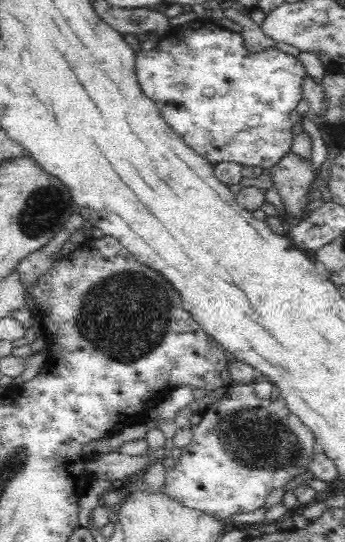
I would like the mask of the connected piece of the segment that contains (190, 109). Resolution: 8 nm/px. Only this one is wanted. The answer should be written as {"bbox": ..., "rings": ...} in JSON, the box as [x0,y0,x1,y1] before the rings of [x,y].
{"bbox":[136,19,306,171],"rings":[[[197,19],[171,27],[171,33],[165,35],[165,39],[159,39],[156,47],[149,51],[142,50],[136,52],[136,76],[139,82],[141,91],[155,102],[161,117],[167,125],[173,128],[173,131],[182,137],[185,144],[196,153],[207,159],[211,164],[219,164],[222,162],[237,163],[244,167],[259,167],[263,171],[273,168],[278,165],[290,152],[292,147],[292,139],[294,132],[292,128],[294,124],[289,120],[289,113],[299,105],[302,99],[302,81],[306,74],[305,68],[301,61],[295,56],[290,56],[277,48],[263,49],[260,52],[249,52],[243,46],[243,37],[238,32],[233,32],[227,28],[223,28],[212,20]]]}

